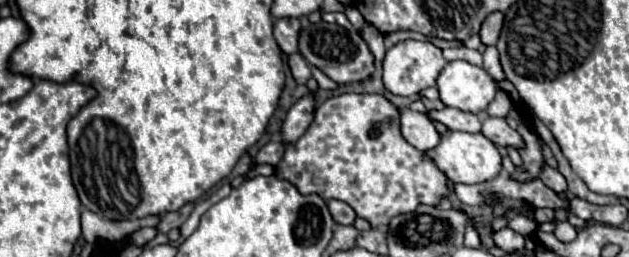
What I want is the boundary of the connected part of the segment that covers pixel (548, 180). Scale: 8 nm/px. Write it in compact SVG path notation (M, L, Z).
M544 166L542 168L542 182L548 186L548 188L552 188L554 192L566 192L566 180L562 178L562 174L558 174L558 170L554 170L554 168L550 168L550 166Z

